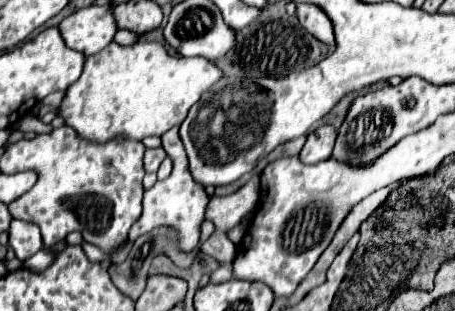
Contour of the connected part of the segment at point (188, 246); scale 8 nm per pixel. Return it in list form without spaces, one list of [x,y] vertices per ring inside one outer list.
[[[172,127],[170,131],[166,131],[162,135],[162,147],[168,153],[168,157],[174,161],[174,169],[166,181],[158,181],[154,187],[150,187],[144,193],[144,201],[142,201],[144,211],[142,211],[140,219],[132,225],[128,239],[133,242],[140,235],[152,231],[154,227],[170,225],[178,231],[180,247],[184,251],[195,251],[200,241],[200,225],[204,219],[204,209],[208,205],[208,195],[206,195],[204,187],[190,177],[188,159],[186,159],[186,151],[184,151],[184,145],[182,145],[180,135],[178,135],[178,127]]]

